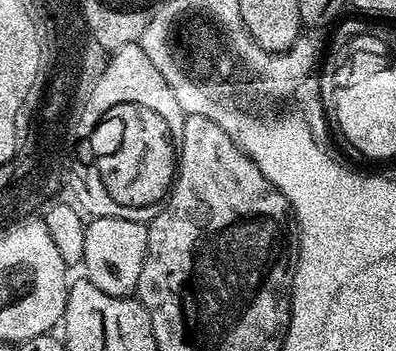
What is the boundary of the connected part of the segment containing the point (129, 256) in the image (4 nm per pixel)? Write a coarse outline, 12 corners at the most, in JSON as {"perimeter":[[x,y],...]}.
{"perimeter":[[95,216],[84,234],[85,279],[133,297],[148,227]]}

